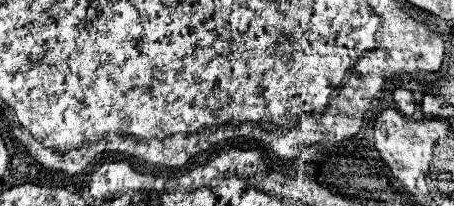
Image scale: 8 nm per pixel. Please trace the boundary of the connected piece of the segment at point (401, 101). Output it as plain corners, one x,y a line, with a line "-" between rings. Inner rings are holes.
402,87
393,92
393,100
398,109
406,116
412,116
415,112
415,102
411,92

